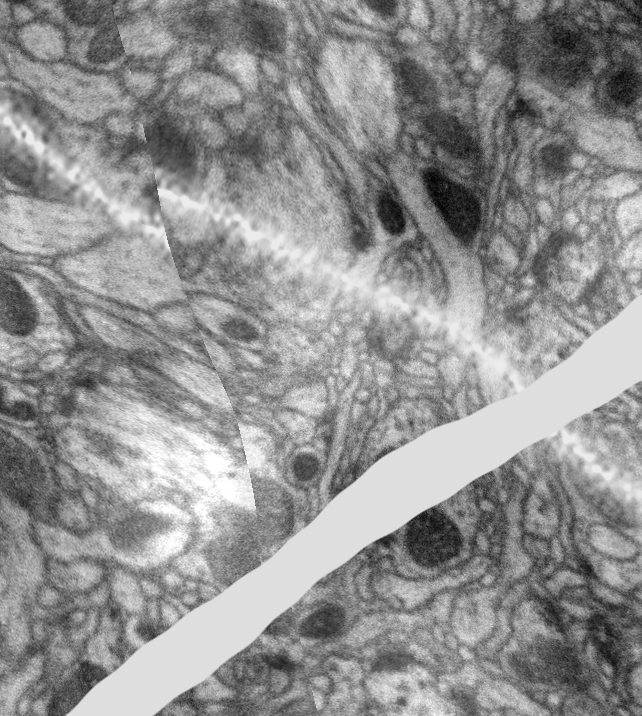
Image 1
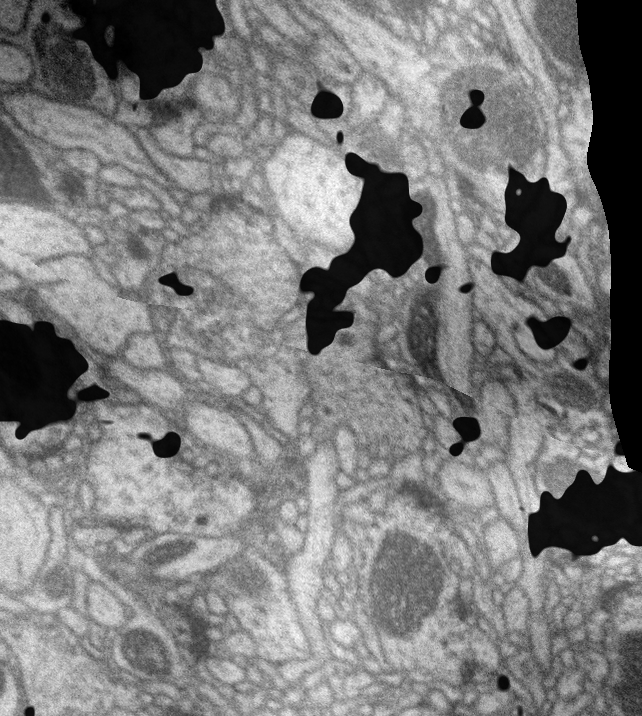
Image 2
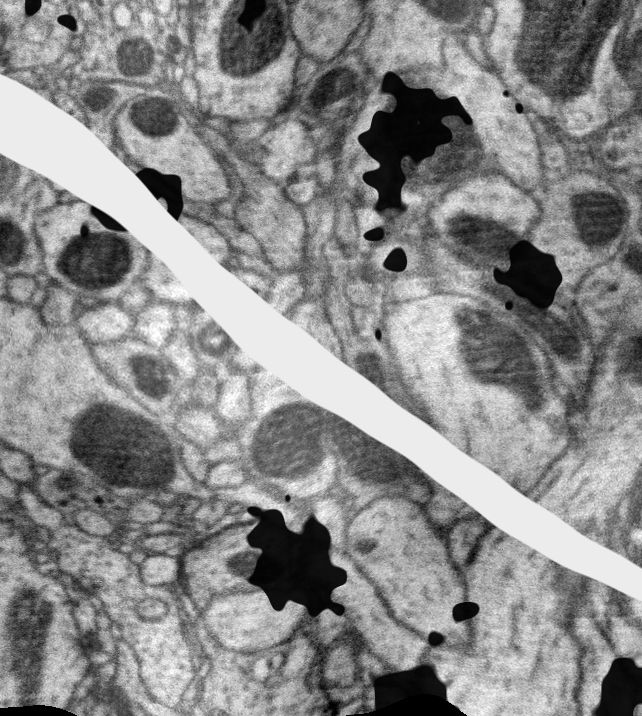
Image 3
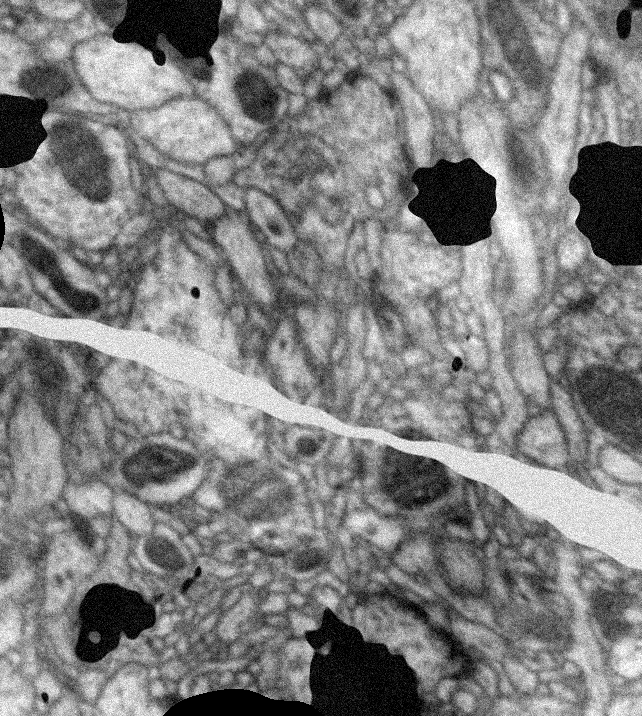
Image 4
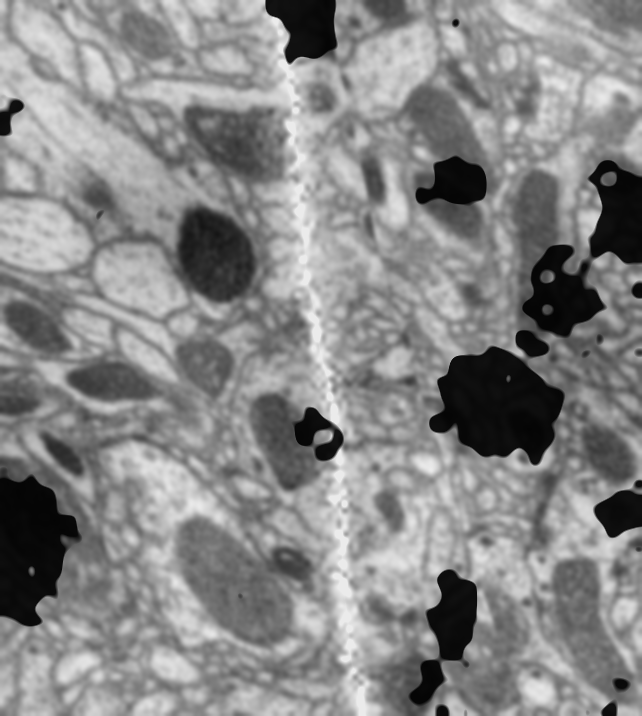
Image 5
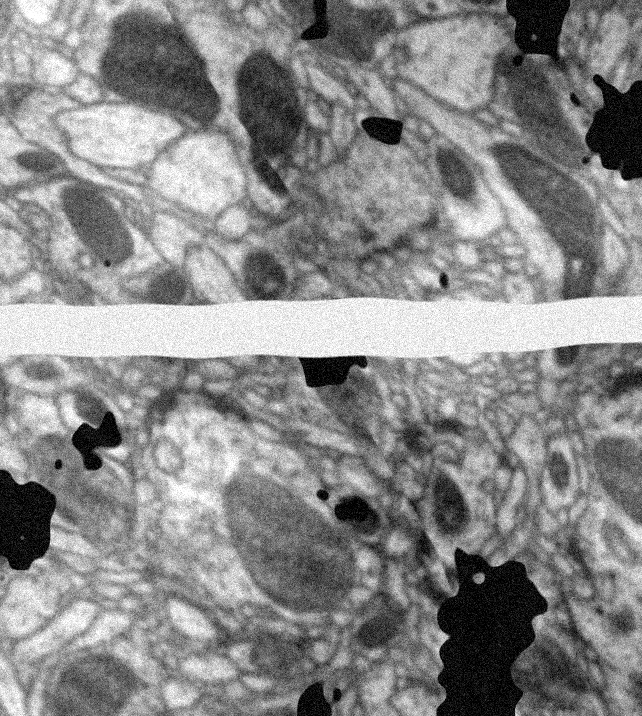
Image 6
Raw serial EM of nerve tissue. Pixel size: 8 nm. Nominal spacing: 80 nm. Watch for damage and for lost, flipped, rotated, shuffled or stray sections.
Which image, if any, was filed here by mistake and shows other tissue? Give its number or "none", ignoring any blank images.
3

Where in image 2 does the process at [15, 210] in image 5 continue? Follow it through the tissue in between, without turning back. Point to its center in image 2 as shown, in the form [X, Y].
[12, 236]

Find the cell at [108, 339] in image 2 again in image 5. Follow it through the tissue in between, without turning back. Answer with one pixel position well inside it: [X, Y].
[138, 277]

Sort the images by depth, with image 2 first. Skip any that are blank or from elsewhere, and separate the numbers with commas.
2, 4, 1, 6, 5

